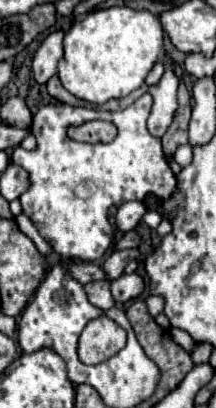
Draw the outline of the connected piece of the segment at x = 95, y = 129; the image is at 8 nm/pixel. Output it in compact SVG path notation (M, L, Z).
M88 122L84 126L72 128L70 136L74 140L82 140L82 142L112 142L116 136L116 128L108 126L108 122Z

